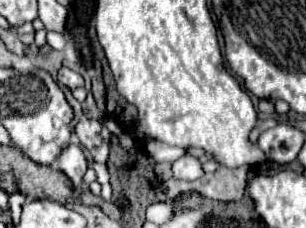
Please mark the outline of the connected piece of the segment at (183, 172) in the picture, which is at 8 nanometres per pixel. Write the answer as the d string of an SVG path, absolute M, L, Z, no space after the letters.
M181 156L173 162L173 176L179 180L197 180L203 176L201 162L195 156Z

